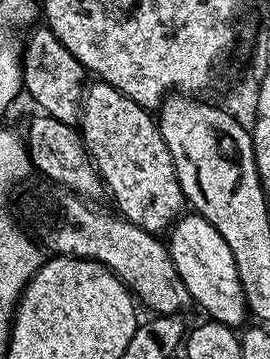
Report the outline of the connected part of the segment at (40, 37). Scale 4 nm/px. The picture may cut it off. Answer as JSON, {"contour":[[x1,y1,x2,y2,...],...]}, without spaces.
{"contour":[[41,27,33,28,32,33,22,45,22,64,24,66,23,92,32,96,32,101,37,105,41,114,58,119,67,125,76,125,80,120,80,107,84,103,86,88,86,70,70,51,61,43,51,29]]}

